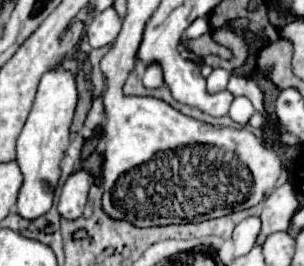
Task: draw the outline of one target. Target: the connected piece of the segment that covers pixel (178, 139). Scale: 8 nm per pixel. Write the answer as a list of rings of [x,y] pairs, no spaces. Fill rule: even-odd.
[[[107,90],[105,112],[107,124],[103,128],[103,134],[109,142],[103,148],[103,210],[111,218],[129,220],[131,224],[141,228],[201,222],[225,216],[213,214],[219,210],[247,210],[271,194],[283,170],[283,164],[275,150],[265,146],[253,132],[249,132],[249,128],[211,126],[177,112],[167,102],[157,98],[123,96],[121,90]],[[159,152],[173,152],[173,164],[159,164]]]

